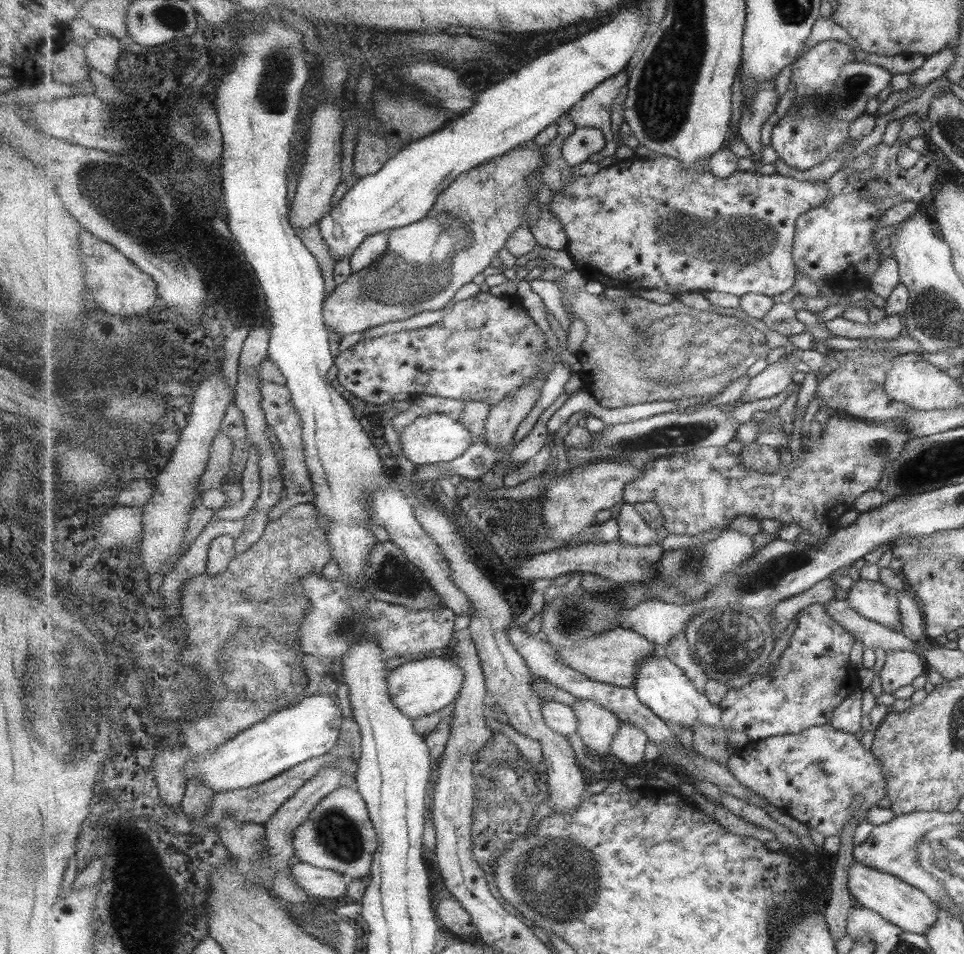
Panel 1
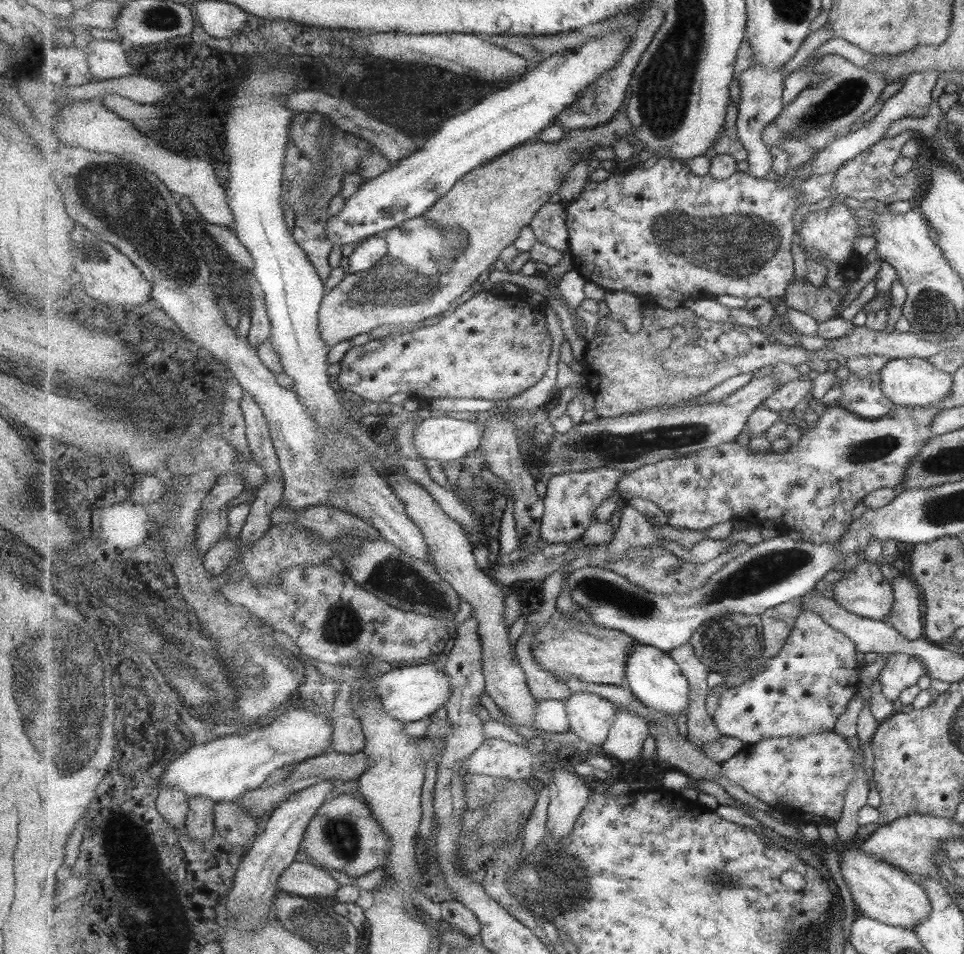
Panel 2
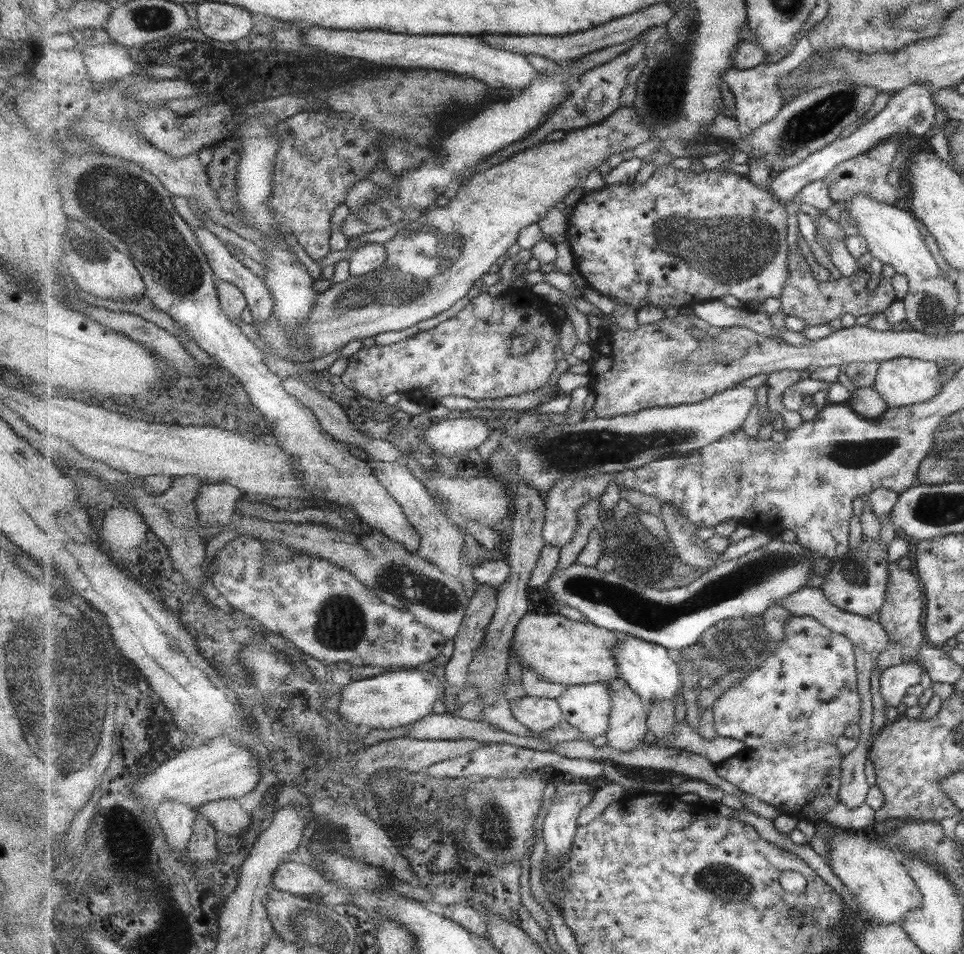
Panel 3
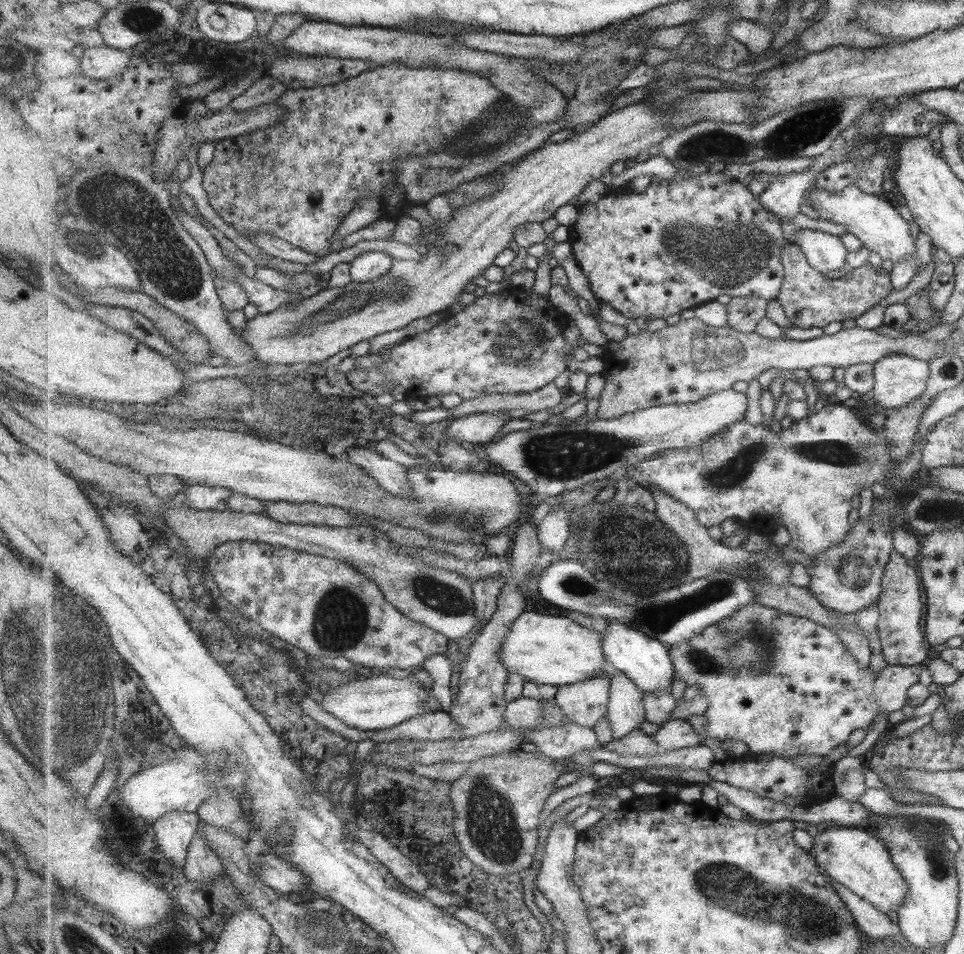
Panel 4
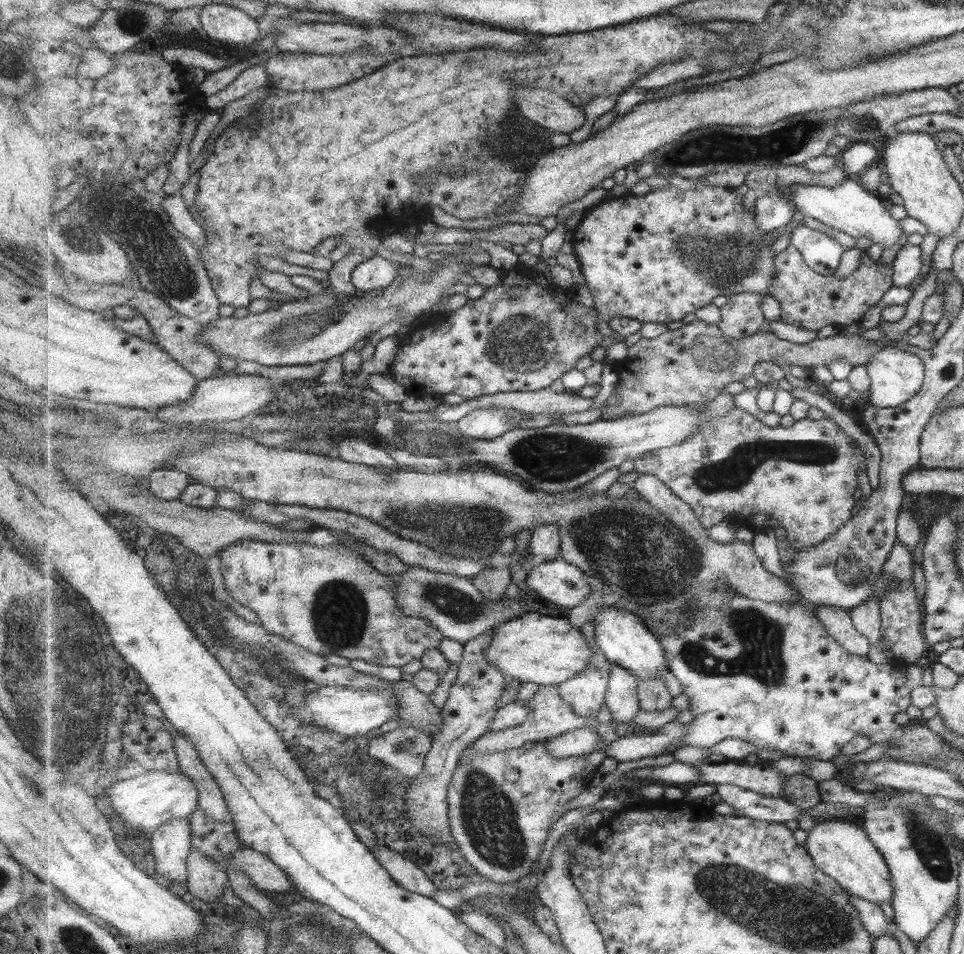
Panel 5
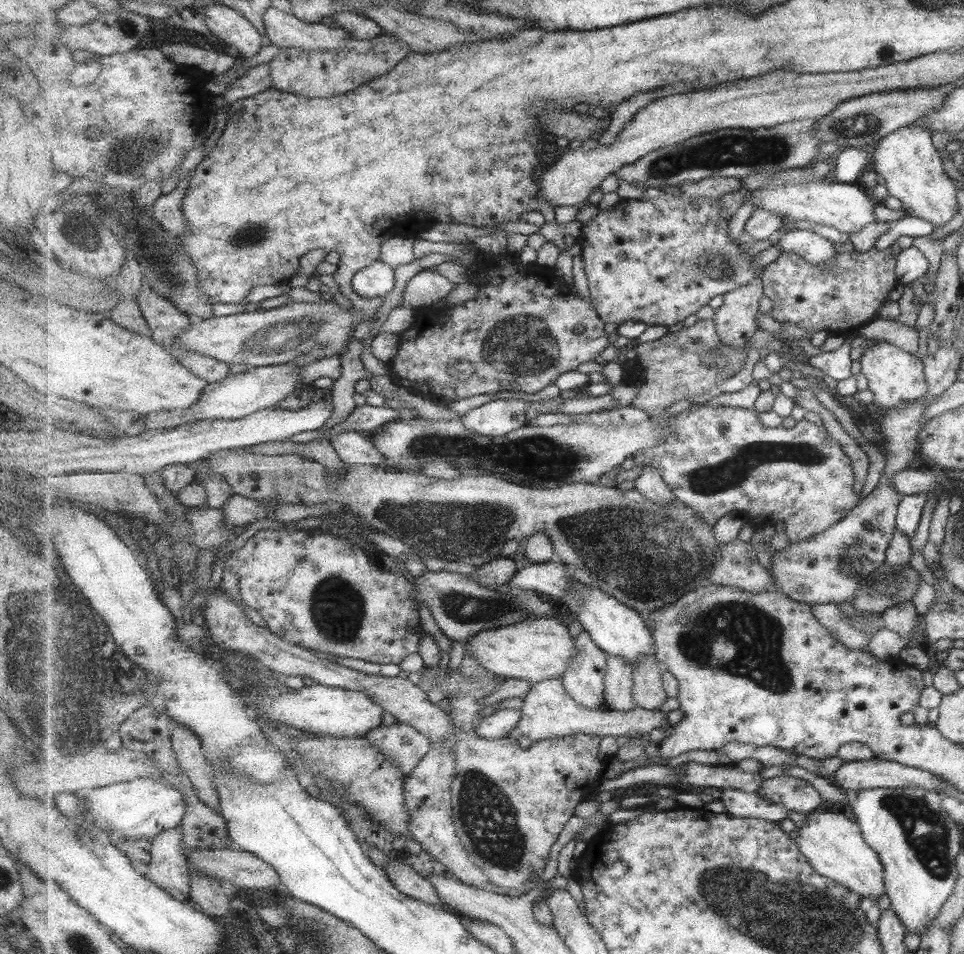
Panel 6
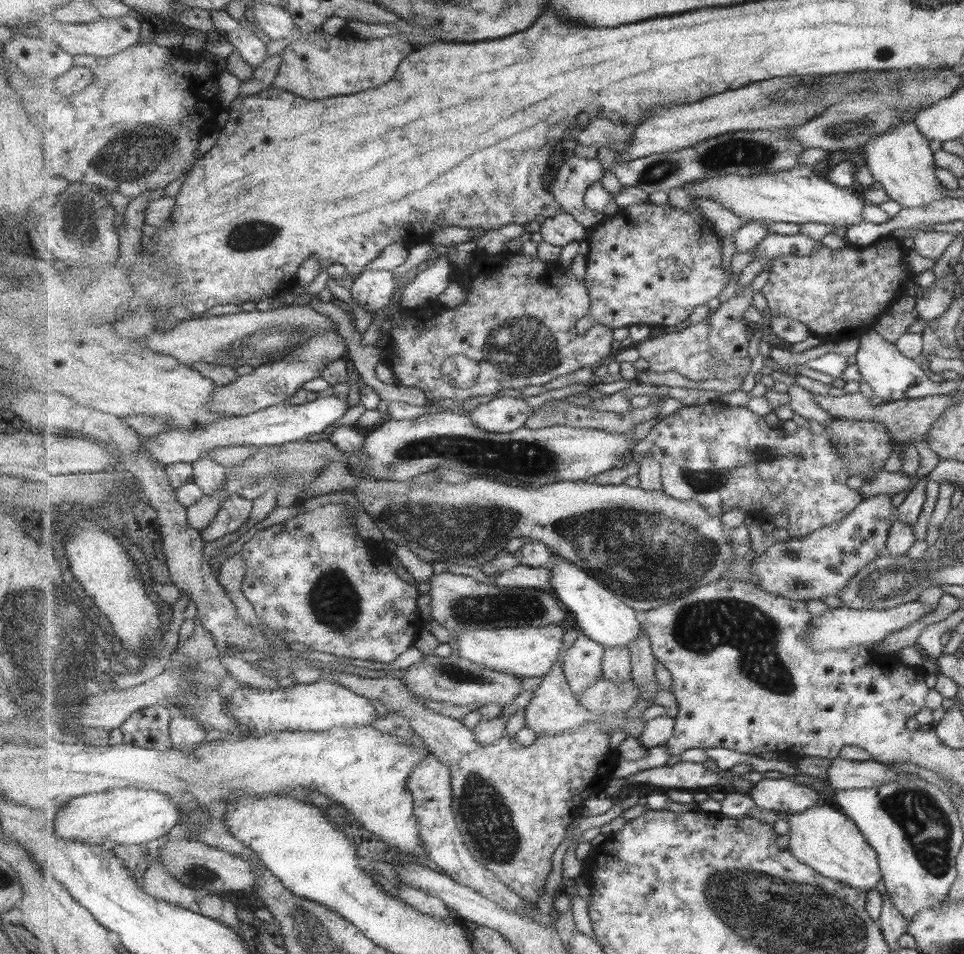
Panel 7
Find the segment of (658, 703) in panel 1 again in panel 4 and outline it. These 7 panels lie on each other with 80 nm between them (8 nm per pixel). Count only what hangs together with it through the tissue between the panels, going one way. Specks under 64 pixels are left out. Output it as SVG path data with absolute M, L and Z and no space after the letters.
M611 620L601 624L604 628L603 650L606 660L625 676L629 676L642 693L653 692L653 690L671 690L671 683L675 677L674 661L670 657L669 646L663 644L659 639L650 637L634 626L627 626L619 620Z

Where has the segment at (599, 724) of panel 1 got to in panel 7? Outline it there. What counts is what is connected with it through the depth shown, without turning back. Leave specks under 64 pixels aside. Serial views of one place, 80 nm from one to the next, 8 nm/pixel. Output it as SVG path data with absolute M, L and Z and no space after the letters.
M581 632L579 640L567 651L563 668L577 698L583 696L583 692L603 676L602 660L606 649L606 646L587 635L583 636Z

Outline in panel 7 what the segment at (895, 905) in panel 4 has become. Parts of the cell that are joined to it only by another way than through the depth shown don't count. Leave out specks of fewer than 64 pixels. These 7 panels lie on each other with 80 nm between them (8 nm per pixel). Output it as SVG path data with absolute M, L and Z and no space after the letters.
M815 805L803 812L790 813L784 825L781 825L784 832L790 837L790 851L803 863L818 871L823 878L832 878L845 883L848 887L855 887L861 890L871 890L875 888L877 881L882 878L878 867L877 854L866 842L862 833L855 827L855 824L848 816L836 807L829 805Z

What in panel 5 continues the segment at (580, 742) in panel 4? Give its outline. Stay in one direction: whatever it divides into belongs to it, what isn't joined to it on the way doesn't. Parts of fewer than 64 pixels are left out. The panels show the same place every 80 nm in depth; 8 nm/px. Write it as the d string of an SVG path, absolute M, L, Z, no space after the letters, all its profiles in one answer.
M578 728L543 742L556 757L578 757L591 754L599 748L599 735L594 728Z

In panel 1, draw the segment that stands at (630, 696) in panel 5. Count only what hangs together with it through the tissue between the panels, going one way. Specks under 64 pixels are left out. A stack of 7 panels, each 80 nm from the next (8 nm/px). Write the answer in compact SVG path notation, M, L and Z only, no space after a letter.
M620 721L620 727L610 746L610 754L628 765L638 765L643 760L645 746L650 741L648 732L627 721Z

